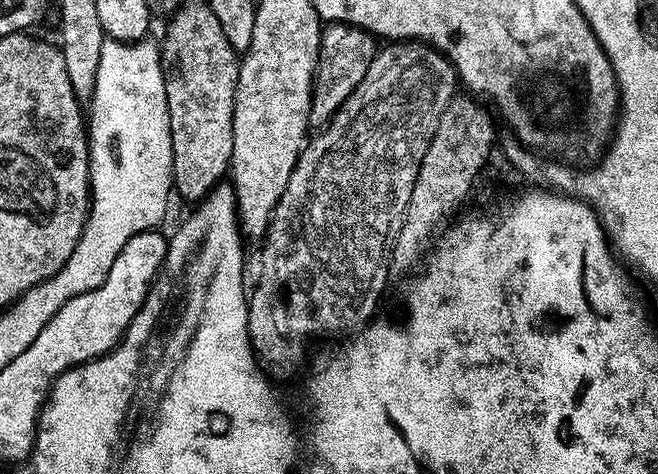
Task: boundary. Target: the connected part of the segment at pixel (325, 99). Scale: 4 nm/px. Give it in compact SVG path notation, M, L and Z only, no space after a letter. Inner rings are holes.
M328 22L323 25L320 34L320 53L316 78L312 81L312 101L310 102L309 125L323 126L332 119L342 102L354 94L358 82L366 78L366 70L370 70L370 62L378 51L377 37L364 28L354 24L338 24Z

